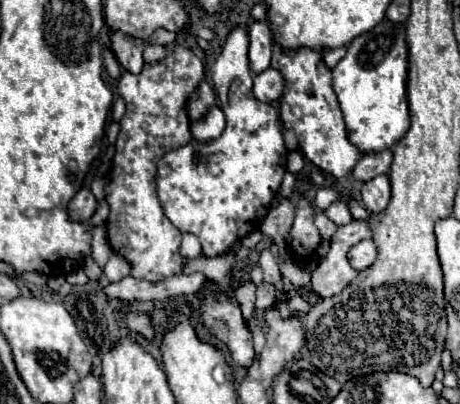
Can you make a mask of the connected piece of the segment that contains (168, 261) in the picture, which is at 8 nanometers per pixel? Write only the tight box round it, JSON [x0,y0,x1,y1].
[107,43,203,281]

